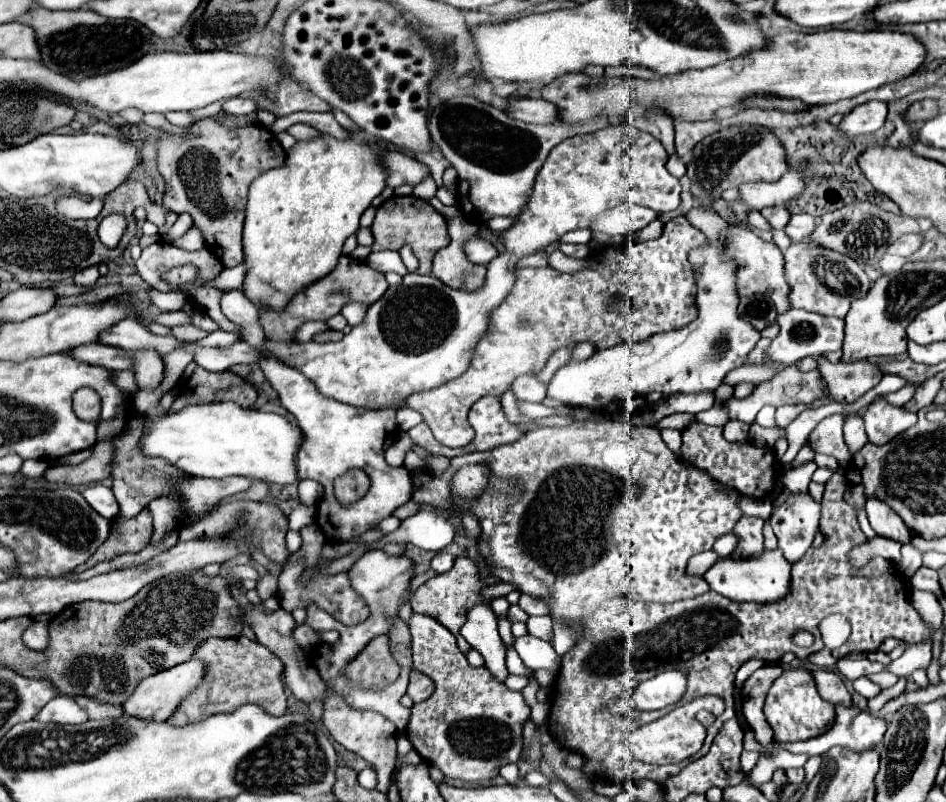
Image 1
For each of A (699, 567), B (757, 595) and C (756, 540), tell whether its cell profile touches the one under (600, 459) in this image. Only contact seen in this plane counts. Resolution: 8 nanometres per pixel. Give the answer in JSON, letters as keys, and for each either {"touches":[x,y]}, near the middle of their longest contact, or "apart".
{"A":{"touches":[690,558]},"B":{"touches":[706,582]},"C":{"touches":[735,524]}}

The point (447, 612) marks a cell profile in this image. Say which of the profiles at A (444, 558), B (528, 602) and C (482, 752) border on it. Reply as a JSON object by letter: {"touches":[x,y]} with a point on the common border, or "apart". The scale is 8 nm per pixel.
{"A":{"touches":[448,569]},"B":"apart","C":{"touches":[444,626]}}

